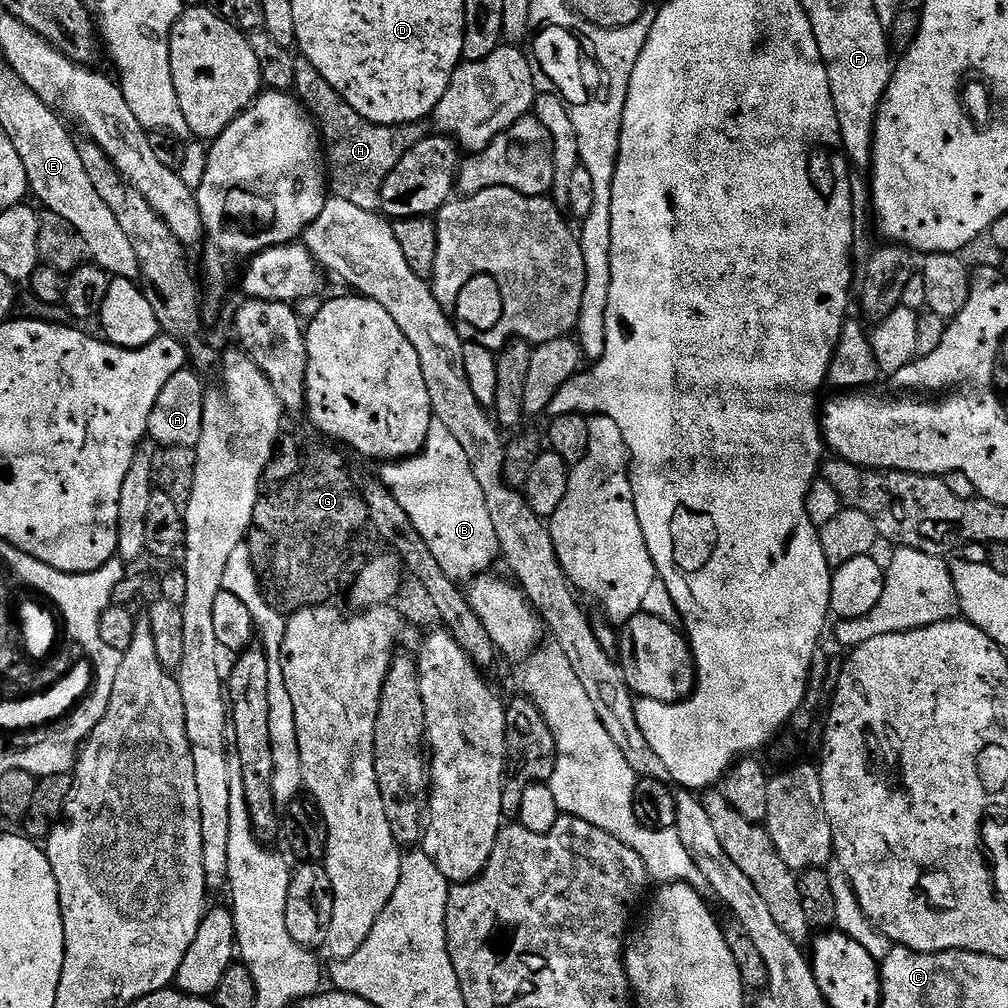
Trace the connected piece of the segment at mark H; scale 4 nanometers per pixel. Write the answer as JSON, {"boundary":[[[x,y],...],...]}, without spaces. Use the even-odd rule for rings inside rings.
{"boundary":[[[303,58],[296,61],[294,92],[316,121],[324,149],[331,195],[359,206],[362,210],[380,212],[382,186],[386,178],[390,178],[390,170],[394,170],[394,166],[402,162],[402,154],[406,154],[406,150],[424,139],[425,125],[375,124],[362,118],[362,114],[358,114],[358,110],[354,110],[354,106],[343,100],[334,86],[330,86],[330,82],[326,82],[326,78],[322,78],[322,74],[314,70],[311,62]]]}

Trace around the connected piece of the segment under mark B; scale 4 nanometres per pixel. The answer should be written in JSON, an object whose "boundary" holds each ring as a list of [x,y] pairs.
{"boundary":[[[434,422],[430,426],[430,434],[422,451],[403,462],[385,463],[381,468],[384,469],[378,474],[378,480],[392,492],[402,510],[410,514],[410,522],[414,522],[418,534],[425,539],[430,554],[434,555],[438,566],[441,566],[448,576],[474,578],[491,569],[489,567],[500,556],[498,534],[495,533],[482,486],[478,486],[478,478],[474,478],[474,470],[470,470],[470,458],[466,458],[462,446],[458,446],[458,438],[454,438],[454,434],[446,430],[446,426]]]}

